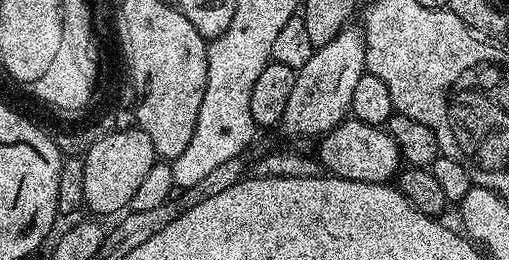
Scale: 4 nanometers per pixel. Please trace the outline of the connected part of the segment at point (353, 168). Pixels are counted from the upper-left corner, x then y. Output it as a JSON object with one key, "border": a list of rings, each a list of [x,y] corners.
{"border":[[[345,118],[318,140],[318,159],[325,173],[343,180],[388,184],[401,171],[400,151],[394,138],[383,127],[355,118]]]}

